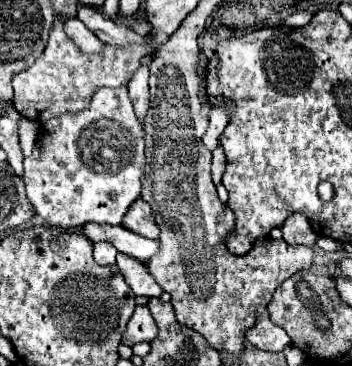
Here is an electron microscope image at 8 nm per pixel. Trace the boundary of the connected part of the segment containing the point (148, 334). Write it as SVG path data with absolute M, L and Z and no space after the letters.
M138 305L126 325L126 331L122 335L122 343L132 347L134 343L140 343L140 341L152 341L152 337L156 337L156 333L158 333L158 329L156 329L154 317L150 315L150 309Z

